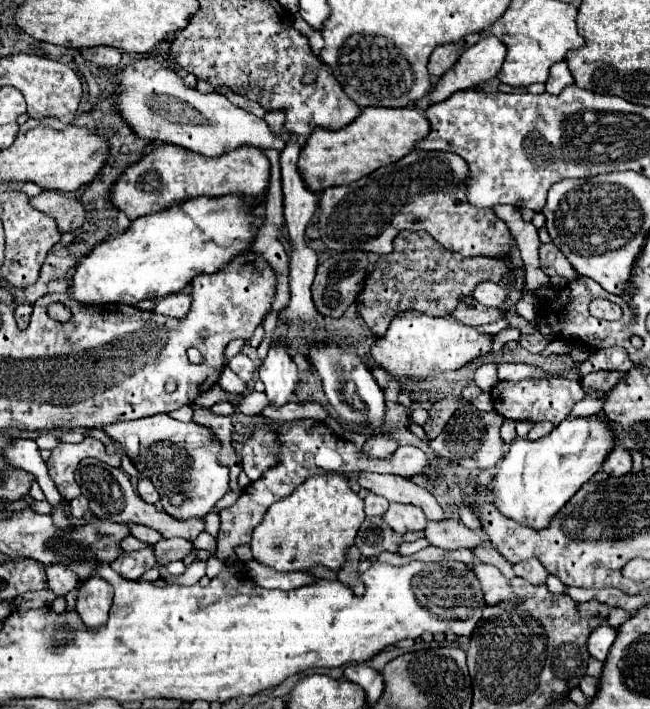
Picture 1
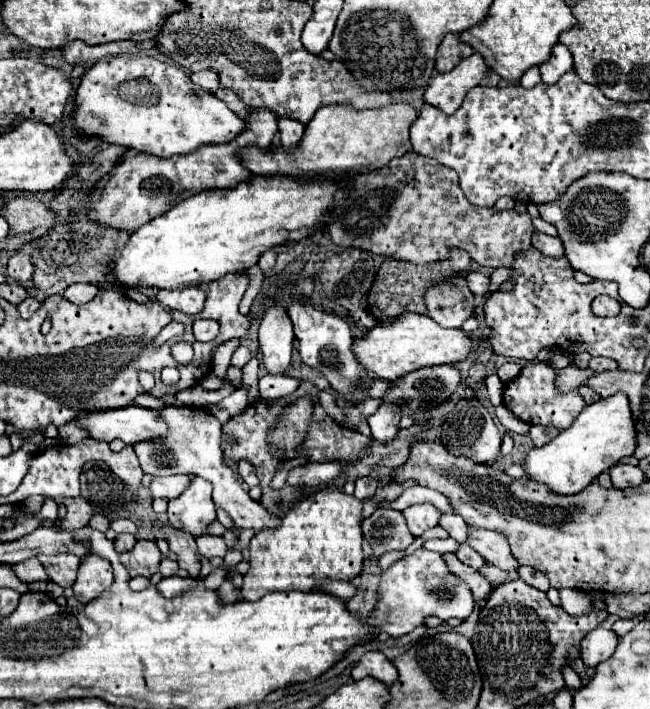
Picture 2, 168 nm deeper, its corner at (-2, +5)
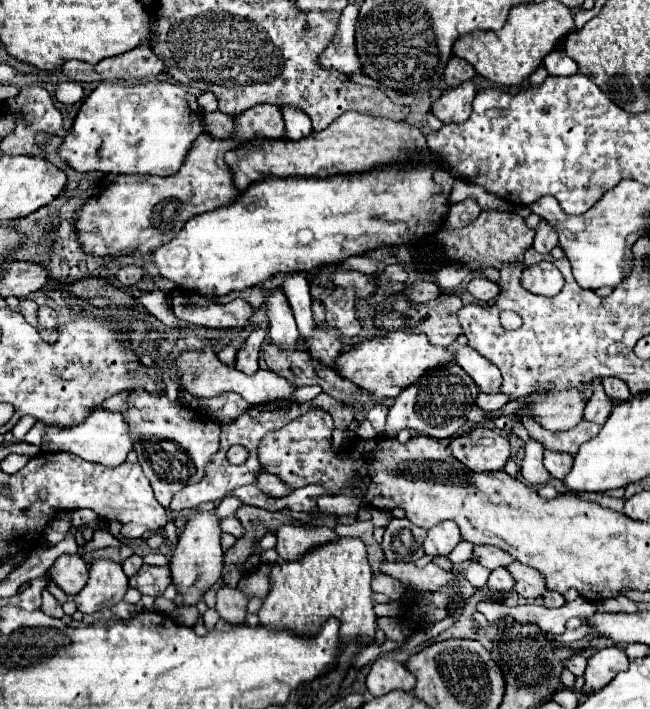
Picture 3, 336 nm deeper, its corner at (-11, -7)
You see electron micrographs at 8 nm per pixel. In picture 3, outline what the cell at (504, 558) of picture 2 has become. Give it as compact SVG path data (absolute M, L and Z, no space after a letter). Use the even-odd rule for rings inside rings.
M511 562L507 566L507 570L513 574L515 578L515 592L523 598L539 598L545 594L545 580L541 578L539 572L535 572L535 568L529 568L525 564L519 562Z

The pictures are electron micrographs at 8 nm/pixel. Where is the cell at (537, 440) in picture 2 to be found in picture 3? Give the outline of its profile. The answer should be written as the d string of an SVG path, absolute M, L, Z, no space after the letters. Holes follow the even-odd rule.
M545 450L545 468L547 468L547 472L551 476L555 476L555 478L561 480L571 470L571 464L573 464L573 456L571 454Z

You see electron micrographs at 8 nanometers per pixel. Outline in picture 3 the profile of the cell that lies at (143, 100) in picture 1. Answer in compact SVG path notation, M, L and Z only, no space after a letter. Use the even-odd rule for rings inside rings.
M101 82L83 102L73 128L65 136L59 154L79 172L101 170L107 174L155 174L171 176L179 172L195 138L205 132L203 110L197 104L197 96L185 92L183 86L171 82Z

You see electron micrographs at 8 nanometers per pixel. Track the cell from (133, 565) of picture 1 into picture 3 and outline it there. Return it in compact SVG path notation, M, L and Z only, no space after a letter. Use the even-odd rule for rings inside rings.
M143 564L139 572L129 578L131 588L137 588L141 594L149 594L153 598L163 596L169 584L171 584L171 572L169 568L161 568L161 566Z

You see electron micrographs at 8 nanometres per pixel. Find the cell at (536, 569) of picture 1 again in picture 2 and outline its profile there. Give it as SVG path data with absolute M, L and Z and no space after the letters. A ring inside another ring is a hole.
M522 566L522 568L518 570L518 576L520 576L520 580L524 580L526 584L530 584L530 586L542 590L542 592L548 592L548 588L550 588L550 582L548 582L546 574L544 574L544 572L538 572L538 570L530 568L530 566Z

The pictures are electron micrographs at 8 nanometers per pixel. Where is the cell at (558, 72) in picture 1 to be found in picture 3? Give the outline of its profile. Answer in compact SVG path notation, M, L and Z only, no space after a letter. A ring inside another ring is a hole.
M557 48L557 52L551 52L545 60L543 66L547 68L549 76L573 76L577 74L577 64L573 58L569 58L561 48Z

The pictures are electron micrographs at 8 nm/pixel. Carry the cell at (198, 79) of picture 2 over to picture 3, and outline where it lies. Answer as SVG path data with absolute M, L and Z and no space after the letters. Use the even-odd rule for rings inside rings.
M203 92L203 94L197 98L197 102L199 102L199 106L203 108L203 112L213 112L213 110L217 110L217 100L215 100L213 92Z

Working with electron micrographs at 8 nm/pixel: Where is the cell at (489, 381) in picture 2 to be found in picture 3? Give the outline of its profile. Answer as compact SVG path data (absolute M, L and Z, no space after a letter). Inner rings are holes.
M453 344L449 348L455 352L457 364L475 380L475 384L481 388L481 392L485 392L485 394L499 394L501 372L489 360L485 360L483 356L479 356L469 346Z

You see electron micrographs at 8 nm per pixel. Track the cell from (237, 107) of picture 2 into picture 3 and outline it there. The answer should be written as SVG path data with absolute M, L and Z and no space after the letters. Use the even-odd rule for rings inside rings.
M219 110L211 112L211 114L205 114L205 130L215 136L215 138L227 138L233 134L235 130L235 122L233 122L233 116L229 114L223 114Z

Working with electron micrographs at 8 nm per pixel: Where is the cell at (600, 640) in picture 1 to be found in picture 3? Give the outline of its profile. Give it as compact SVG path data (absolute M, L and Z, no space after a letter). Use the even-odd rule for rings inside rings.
M611 646L611 648L603 648L597 650L589 662L587 662L587 670L585 670L585 684L591 692L601 690L607 682L611 682L615 678L617 672L625 670L629 666L629 658L623 652L623 648L619 646Z

